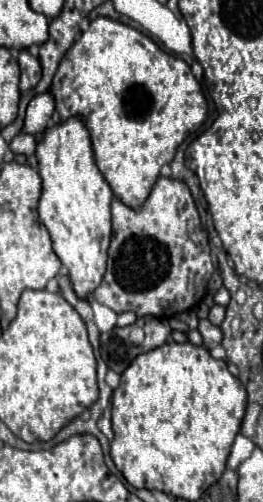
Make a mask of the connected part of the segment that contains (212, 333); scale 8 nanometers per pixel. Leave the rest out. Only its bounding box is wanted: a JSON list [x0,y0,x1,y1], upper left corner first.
[197,320,221,350]

